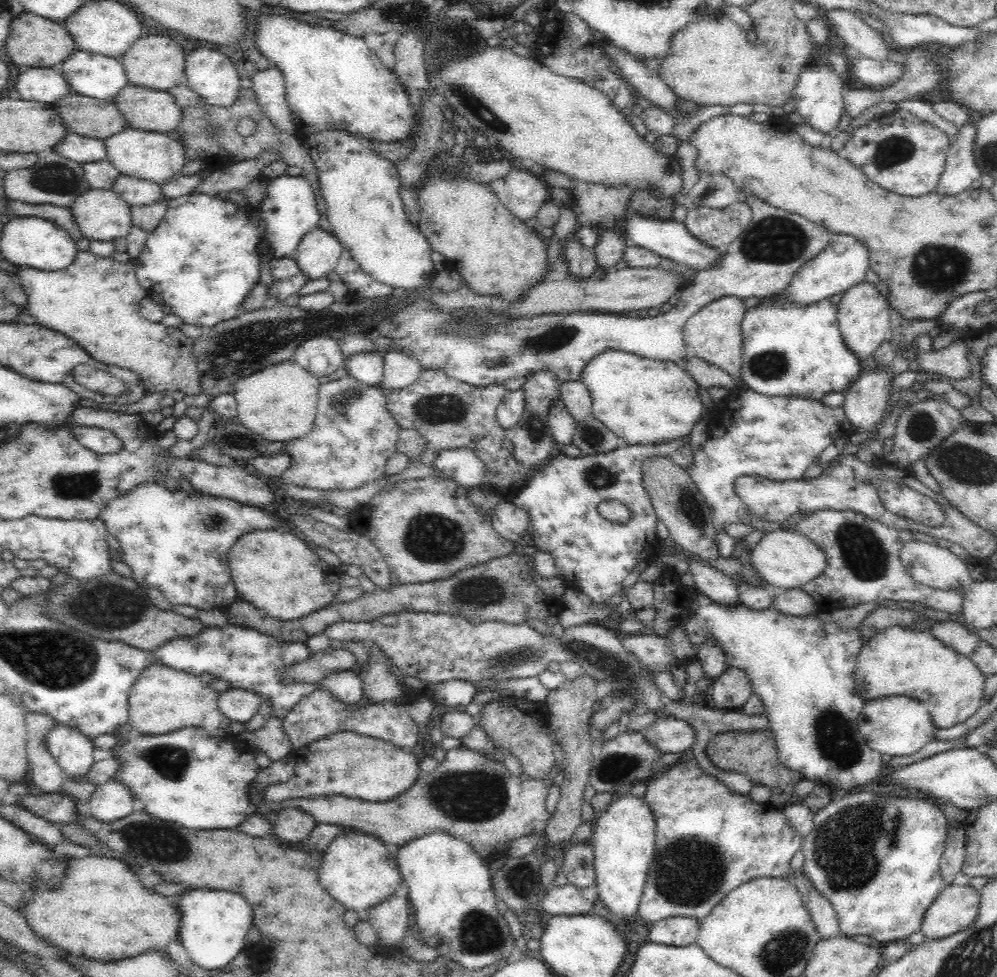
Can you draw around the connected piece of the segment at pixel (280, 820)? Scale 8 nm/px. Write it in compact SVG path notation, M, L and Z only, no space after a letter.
M296 808L282 809L272 818L273 832L278 840L288 843L299 843L308 839L317 826L312 816Z

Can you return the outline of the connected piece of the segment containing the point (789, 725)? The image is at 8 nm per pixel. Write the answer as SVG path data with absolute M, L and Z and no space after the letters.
M664 567L659 576L655 577L652 582L653 594L653 604L654 612L656 618L650 624L648 632L658 635L660 637L666 638L671 630L674 628L684 629L690 645L694 647L694 657L696 658L697 652L702 645L706 643L718 643L724 653L724 663L726 663L726 668L734 667L740 669L747 674L750 684L753 688L753 694L760 697L765 706L765 715L768 717L769 728L772 729L777 742L777 751L780 762L787 766L790 770L801 772L804 778L812 780L814 782L822 782L823 784L828 784L832 788L840 789L840 792L847 791L842 790L842 788L852 788L852 786L860 786L860 784L866 784L870 782L872 778L878 776L878 772L882 770L882 755L876 753L868 746L864 735L859 731L858 717L860 712L862 712L864 704L864 698L860 696L860 693L856 688L856 681L853 677L855 666L864 644L862 635L860 634L860 625L852 629L843 629L836 622L827 622L821 620L815 614L812 616L789 616L784 614L779 610L774 610L773 607L766 608L766 610L752 610L748 606L743 604L736 604L736 606L722 606L718 602L714 602L711 598L705 596L700 590L695 587L686 587L680 583L680 574L678 574L674 569Z

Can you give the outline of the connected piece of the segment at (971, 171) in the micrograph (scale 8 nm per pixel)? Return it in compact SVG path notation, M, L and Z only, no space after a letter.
M972 114L970 120L960 127L958 138L948 151L945 167L934 188L934 193L956 196L972 188L972 182L981 177L980 169L976 166L974 153L972 153L976 139L974 121L977 115Z

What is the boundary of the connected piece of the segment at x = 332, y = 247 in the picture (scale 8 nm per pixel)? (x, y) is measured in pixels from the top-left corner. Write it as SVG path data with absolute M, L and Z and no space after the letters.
M316 227L302 237L292 257L306 280L316 280L335 271L344 249L333 233Z

